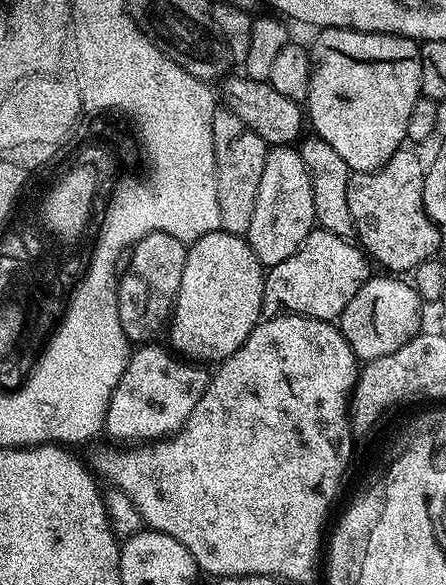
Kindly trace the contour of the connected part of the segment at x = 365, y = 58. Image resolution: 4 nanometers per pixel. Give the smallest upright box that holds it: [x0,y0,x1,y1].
[304,28,422,173]

